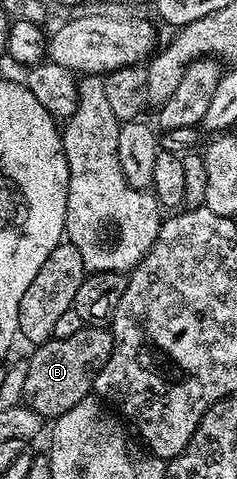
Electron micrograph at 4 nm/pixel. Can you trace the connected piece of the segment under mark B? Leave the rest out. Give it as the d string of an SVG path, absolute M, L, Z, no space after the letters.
M83 326L76 334L68 338L53 338L44 344L31 349L32 356L27 357L28 373L26 374L23 403L33 408L42 418L55 418L82 402L93 391L98 370L110 358L112 353L112 334L107 327L90 328Z

